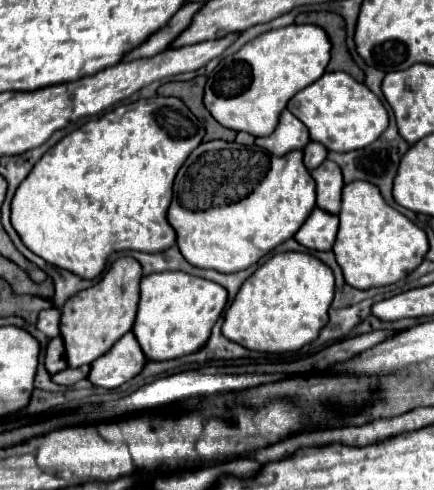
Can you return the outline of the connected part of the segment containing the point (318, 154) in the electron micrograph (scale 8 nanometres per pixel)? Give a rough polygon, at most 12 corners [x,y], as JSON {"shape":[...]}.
{"shape":[[320,142],[304,148],[308,170],[318,168],[326,160],[328,150]]}

